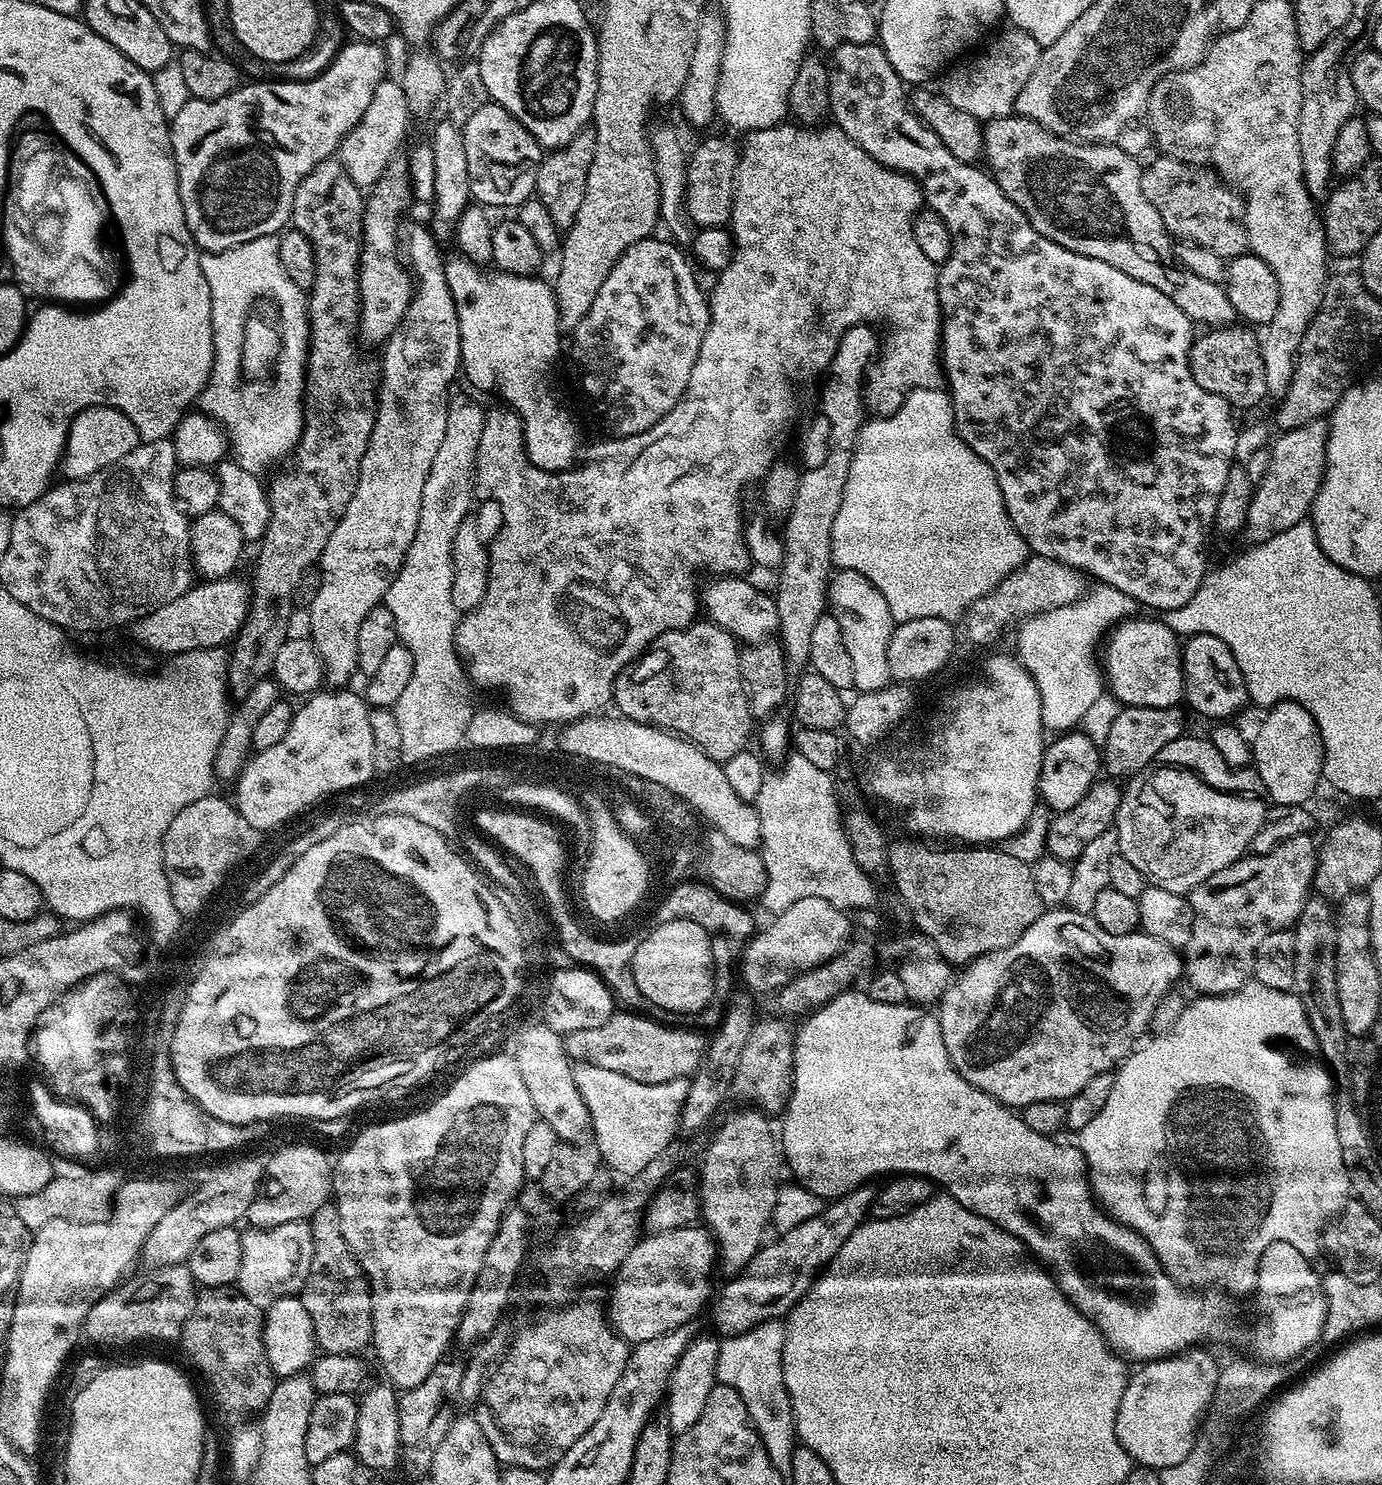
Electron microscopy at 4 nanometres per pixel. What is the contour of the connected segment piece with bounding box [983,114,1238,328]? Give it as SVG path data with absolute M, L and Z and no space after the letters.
M1015 114L987 121L983 130L983 159L988 160L987 167L994 173L1006 198L1026 214L1038 234L1058 242L1058 246L1066 246L1066 250L1074 250L1074 254L1098 258L1098 262L1106 262L1122 270L1122 274L1130 274L1130 278L1138 278L1138 282L1146 282L1146 286L1162 290L1162 294L1166 294L1166 298L1170 298L1170 302L1174 302L1174 306L1178 306L1178 310L1185 312L1188 319L1197 325L1223 328L1237 323L1236 311L1234 306L1230 306L1230 298L1223 287L1206 282L1206 278L1198 278L1198 274L1185 272L1174 259L1173 237L1164 229L1158 210L1154 210L1154 206L1146 202L1146 194L1142 194L1142 164L1137 157L1109 144L1086 144L1059 136L1038 122Z

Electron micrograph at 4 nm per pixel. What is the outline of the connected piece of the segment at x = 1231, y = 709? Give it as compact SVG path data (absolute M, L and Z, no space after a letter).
M1214 634L1189 636L1183 641L1182 670L1184 671L1184 699L1200 716L1205 716L1208 722L1224 722L1235 712L1249 707L1246 682L1242 678L1242 670L1238 670L1238 662L1234 662L1234 654L1222 638L1214 638Z

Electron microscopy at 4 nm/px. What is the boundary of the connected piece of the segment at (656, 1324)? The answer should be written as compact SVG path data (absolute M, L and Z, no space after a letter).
M685 1226L653 1236L645 1235L634 1250L626 1254L611 1281L612 1297L606 1303L611 1327L629 1345L635 1346L691 1325L704 1303L706 1308L713 1297L712 1267L715 1269L717 1264L716 1241L707 1227Z

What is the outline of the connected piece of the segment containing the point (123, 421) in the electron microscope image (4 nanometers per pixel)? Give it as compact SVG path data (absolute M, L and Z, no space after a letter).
M95 404L80 411L68 427L67 442L61 457L60 472L67 480L84 480L130 454L141 443L137 427L116 407Z

